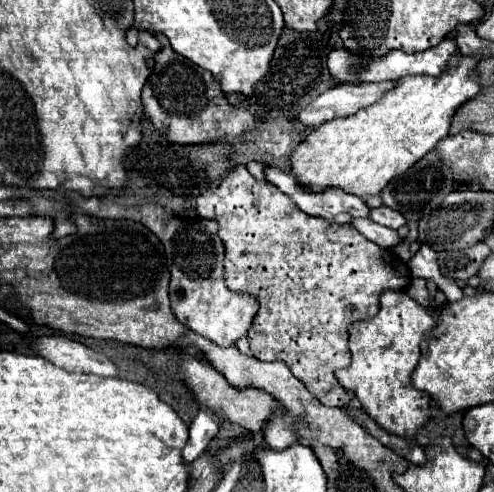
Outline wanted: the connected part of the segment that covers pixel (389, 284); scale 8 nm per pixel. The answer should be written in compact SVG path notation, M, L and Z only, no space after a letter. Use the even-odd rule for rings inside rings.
M238 165L234 167L228 177L224 179L224 183L218 187L218 189L210 189L206 193L202 193L198 197L198 215L202 219L214 219L218 223L218 235L226 247L226 257L224 257L224 279L226 279L226 285L228 289L236 291L236 293L244 293L244 295L250 295L258 301L258 313L252 321L252 327L248 331L248 341L250 341L250 349L254 353L254 357L258 361L284 361L288 365L288 369L294 373L294 377L298 377L306 389L320 399L320 403L328 405L328 407L348 407L354 399L354 393L352 391L346 391L344 387L338 385L336 377L334 377L334 371L340 369L340 367L346 367L346 361L350 361L350 351L348 351L348 325L354 323L354 321L362 321L362 319L368 319L368 317L374 317L378 311L380 311L380 303L378 303L378 297L382 293L382 289L404 289L408 287L408 283L412 281L412 275L410 275L410 269L408 269L408 279L406 279L406 263L394 255L392 251L388 249L382 249L378 247L376 243L368 241L362 233L358 233L352 225L334 225L322 217L312 217L312 215L306 215L288 195L284 195L278 187L274 187L272 183L268 181L256 181L248 169L244 165Z

